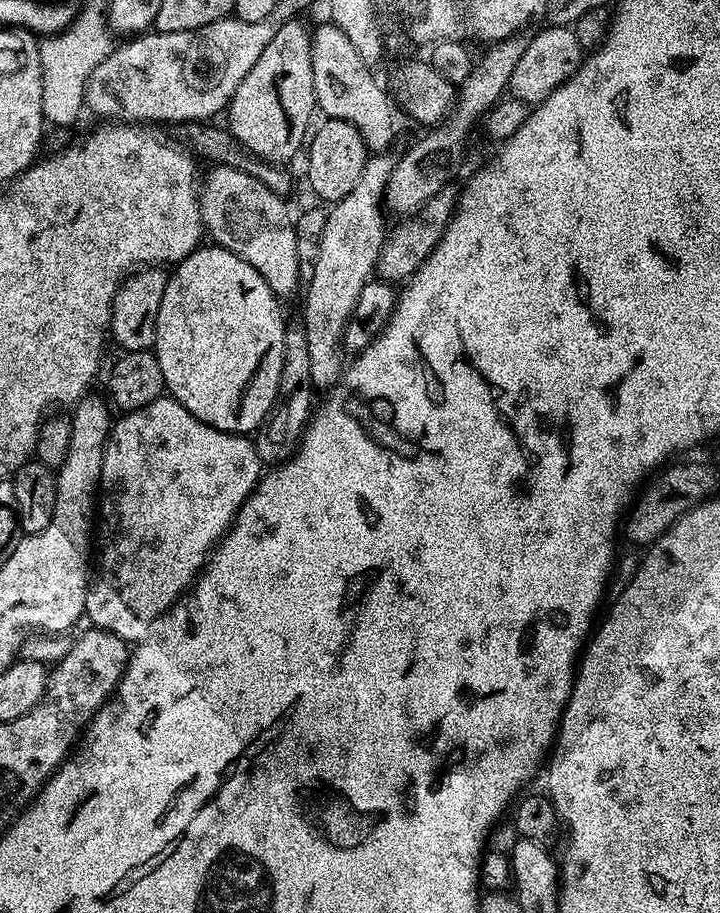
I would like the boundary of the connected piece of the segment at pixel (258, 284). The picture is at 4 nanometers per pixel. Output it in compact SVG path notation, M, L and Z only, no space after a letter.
M211 247L197 248L171 269L162 306L158 306L154 351L158 366L162 366L167 395L186 406L194 418L223 432L252 434L277 407L286 321L280 313L281 301L250 262L225 248Z

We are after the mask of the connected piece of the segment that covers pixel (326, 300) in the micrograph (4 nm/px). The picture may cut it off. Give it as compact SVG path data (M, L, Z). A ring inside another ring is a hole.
M372 154L366 163L364 163L364 169L362 170L362 178L358 178L358 186L354 186L354 190L350 190L350 194L346 194L346 198L335 201L328 208L328 217L326 218L326 230L322 230L322 238L320 239L320 245L318 246L318 258L314 262L314 278L307 281L306 291L304 296L304 321L302 321L302 327L306 334L306 346L310 346L310 378L312 379L313 389L331 390L340 383L340 377L344 375L344 369L346 367L346 356L342 351L342 341L344 338L344 328L348 324L348 320L352 317L353 312L356 311L356 303L358 302L358 294L362 294L362 286L366 286L369 280L373 279L374 273L377 271L377 262L379 260L380 248L383 247L386 228L384 230L384 216L380 213L382 211L382 201L384 200L384 192L387 189L387 183L390 180L391 172L396 166L396 160L388 154Z

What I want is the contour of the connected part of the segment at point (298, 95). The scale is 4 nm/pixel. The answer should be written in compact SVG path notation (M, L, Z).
M303 19L286 22L278 34L262 50L250 74L242 78L236 92L228 101L226 127L240 143L243 151L265 160L268 164L287 165L287 160L303 149L309 135L308 123L317 111L312 69L312 34Z

